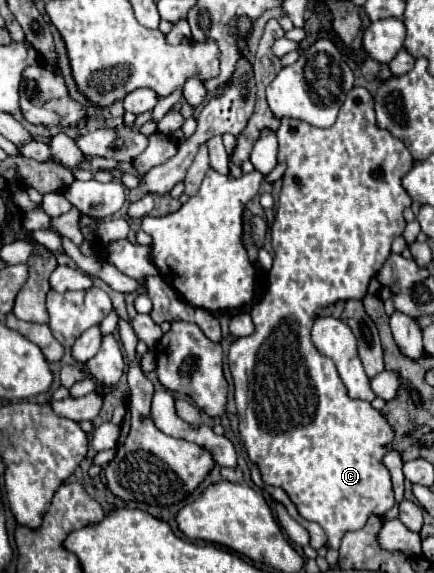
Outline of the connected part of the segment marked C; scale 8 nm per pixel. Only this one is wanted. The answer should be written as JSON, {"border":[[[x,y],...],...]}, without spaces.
{"border":[[[353,88],[347,94],[347,100],[343,102],[343,106],[339,110],[335,126],[331,126],[331,128],[315,128],[315,126],[311,126],[307,122],[301,122],[301,120],[295,120],[295,118],[283,118],[281,126],[277,130],[277,140],[279,140],[279,160],[287,162],[287,170],[283,174],[283,188],[281,188],[279,202],[277,202],[275,222],[271,226],[271,244],[273,244],[275,258],[273,258],[273,266],[271,266],[268,274],[267,294],[251,310],[255,332],[231,342],[231,346],[229,346],[229,368],[231,368],[231,376],[233,376],[233,384],[235,384],[235,404],[237,404],[237,416],[239,416],[239,432],[241,432],[241,438],[243,438],[243,444],[245,444],[245,450],[247,450],[251,462],[261,470],[263,482],[271,484],[271,486],[283,488],[289,494],[291,502],[297,506],[299,514],[305,520],[313,520],[313,522],[321,524],[321,528],[327,532],[329,546],[331,548],[339,548],[341,538],[343,538],[345,532],[363,528],[369,516],[373,516],[373,514],[375,516],[383,516],[395,504],[393,484],[391,484],[391,472],[383,464],[383,456],[391,450],[389,444],[393,444],[395,432],[393,432],[391,424],[387,422],[387,418],[379,410],[375,410],[369,402],[355,400],[355,398],[351,398],[347,394],[345,384],[341,382],[333,360],[327,358],[327,356],[323,356],[313,346],[313,342],[311,342],[311,328],[313,328],[313,320],[319,316],[321,308],[325,308],[327,304],[333,304],[337,300],[349,300],[349,298],[351,300],[363,300],[363,296],[367,294],[369,280],[381,270],[381,266],[389,258],[393,238],[401,236],[403,228],[407,224],[405,218],[403,218],[403,210],[405,210],[405,206],[411,204],[411,196],[401,186],[401,180],[413,168],[413,158],[411,158],[409,150],[405,148],[405,144],[401,140],[393,138],[385,128],[377,126],[373,98],[367,92],[367,88]]]}

